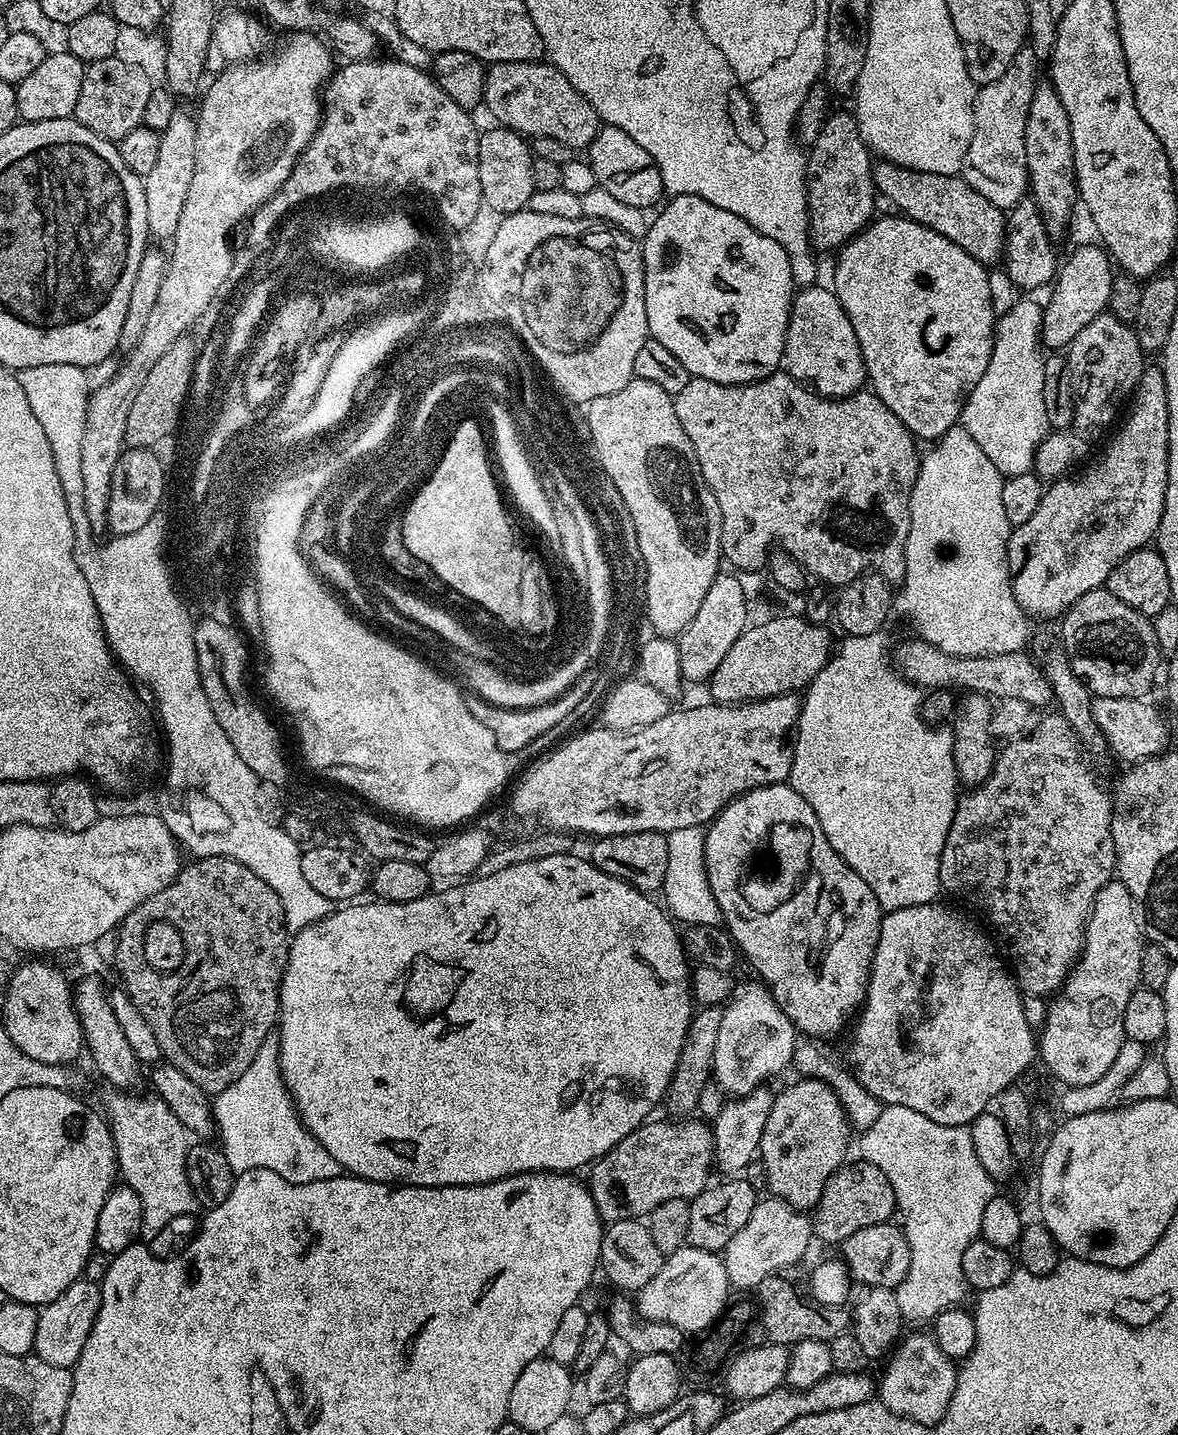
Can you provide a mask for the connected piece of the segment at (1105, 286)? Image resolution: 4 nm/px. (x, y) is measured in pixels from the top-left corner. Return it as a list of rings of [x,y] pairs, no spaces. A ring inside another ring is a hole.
[[[1099,243],[1080,244],[1068,257],[1063,257],[1058,271],[1054,277],[1054,287],[1052,289],[1052,300],[1043,305],[1043,316],[1040,324],[1040,339],[1043,341],[1043,347],[1048,350],[1064,350],[1069,344],[1094,322],[1094,318],[1105,315],[1108,303],[1112,300],[1112,272],[1114,273],[1114,264],[1107,251]]]

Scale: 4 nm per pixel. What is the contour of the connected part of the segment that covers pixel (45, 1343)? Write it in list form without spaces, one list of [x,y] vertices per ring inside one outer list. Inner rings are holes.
[[[83,1278],[74,1281],[62,1295],[39,1309],[38,1330],[34,1338],[35,1355],[50,1362],[50,1366],[71,1369],[86,1346],[99,1309],[100,1285]]]

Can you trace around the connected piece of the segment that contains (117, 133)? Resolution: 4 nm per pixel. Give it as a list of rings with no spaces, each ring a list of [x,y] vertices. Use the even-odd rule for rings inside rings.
[[[116,56],[102,58],[98,62],[87,65],[84,69],[82,90],[78,90],[78,102],[76,103],[74,118],[82,126],[86,126],[86,130],[98,134],[102,139],[118,142],[122,138],[126,138],[126,134],[130,134],[130,130],[143,125],[142,113],[146,111],[146,102],[150,98],[152,90],[153,86],[150,80],[146,78],[146,70],[142,70],[142,66],[122,62]]]

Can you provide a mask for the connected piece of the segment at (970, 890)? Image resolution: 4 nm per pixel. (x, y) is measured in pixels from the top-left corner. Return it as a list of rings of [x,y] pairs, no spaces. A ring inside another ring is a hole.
[[[1059,714],[1044,716],[1035,721],[1034,727],[1027,734],[1009,739],[996,754],[996,761],[990,774],[981,784],[959,797],[956,802],[956,813],[952,819],[950,830],[946,834],[946,842],[940,855],[940,887],[946,893],[973,904],[988,919],[990,927],[996,931],[995,939],[1000,939],[999,947],[1004,947],[1003,955],[1010,961],[1014,979],[1025,993],[1032,996],[1051,997],[1060,991],[1073,964],[1076,963],[1080,949],[1084,947],[1084,927],[1088,925],[1088,917],[1092,914],[1092,903],[1096,901],[1098,890],[1114,879],[1116,871],[1116,855],[1114,854],[1114,834],[1112,833],[1112,796],[1088,773],[1088,764],[1084,761],[1085,753],[1076,736],[1076,731]]]

